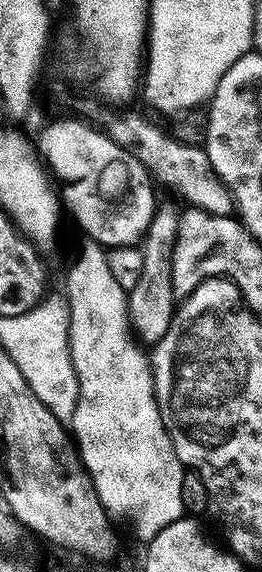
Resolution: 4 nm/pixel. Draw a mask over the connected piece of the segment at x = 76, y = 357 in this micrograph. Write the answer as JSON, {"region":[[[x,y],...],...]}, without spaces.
{"region":[[[84,243],[76,262],[68,269],[66,296],[70,306],[70,358],[80,384],[70,433],[80,451],[80,458],[96,488],[98,499],[109,514],[132,521],[144,543],[154,539],[162,527],[185,516],[182,503],[182,479],[186,467],[178,459],[158,411],[152,366],[147,352],[138,344],[128,321],[128,295],[114,279],[107,262],[107,252],[95,243]]]}

